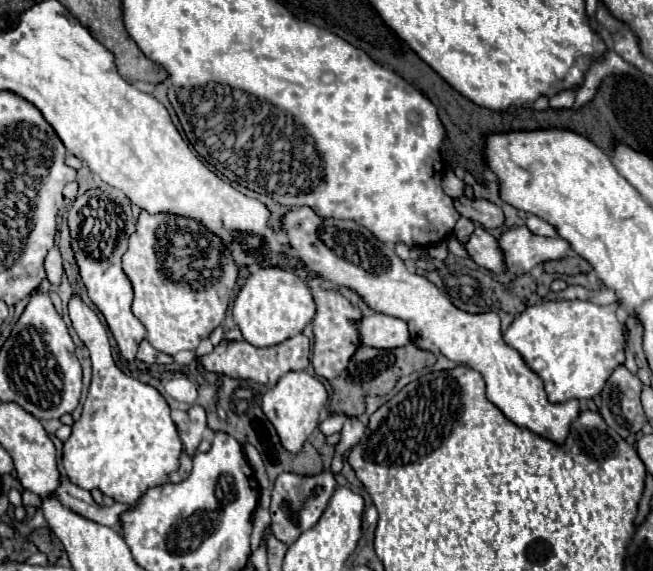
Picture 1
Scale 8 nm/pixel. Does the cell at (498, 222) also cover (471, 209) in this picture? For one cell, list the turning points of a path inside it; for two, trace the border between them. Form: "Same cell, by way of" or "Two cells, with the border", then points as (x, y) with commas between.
Same cell, by way of (484, 217)

